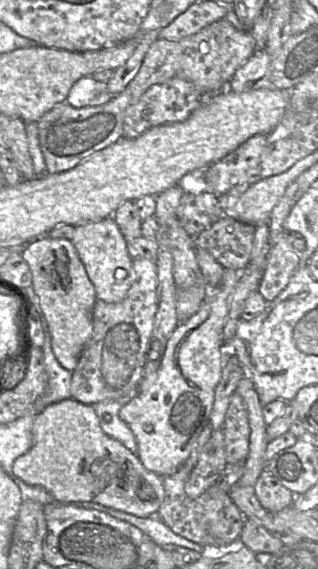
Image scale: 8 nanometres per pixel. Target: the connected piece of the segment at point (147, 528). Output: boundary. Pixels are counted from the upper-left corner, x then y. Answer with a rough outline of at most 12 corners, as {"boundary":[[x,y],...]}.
{"boundary":[[95,502],[84,508],[108,513],[137,527],[160,547],[203,547],[177,535],[157,517],[141,518]]}

